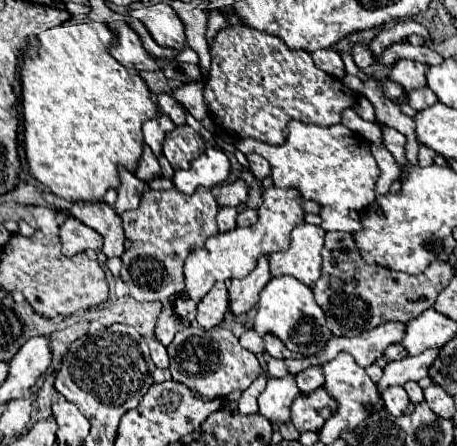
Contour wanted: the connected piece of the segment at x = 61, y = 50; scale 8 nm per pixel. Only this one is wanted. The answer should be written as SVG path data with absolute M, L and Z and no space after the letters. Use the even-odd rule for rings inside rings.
M65 22L59 26L53 26L45 32L41 32L37 36L39 40L47 40L47 46L43 44L27 44L25 56L23 56L23 68L21 68L21 104L23 104L23 134L25 134L25 156L27 156L27 164L29 164L29 174L43 184L45 188L49 188L55 196L61 196L69 202L79 202L79 200L101 200L105 196L105 192L109 188L119 188L119 176L117 176L117 164L123 164L127 170L135 170L137 162L141 158L143 152L143 132L141 126L143 122L157 118L161 112L157 108L157 104L151 102L151 92L147 88L147 84L139 78L137 72L121 66L115 58L111 58L107 54L107 46L115 42L115 36L109 32L109 28L101 22L85 22L85 24L73 24L73 22Z

